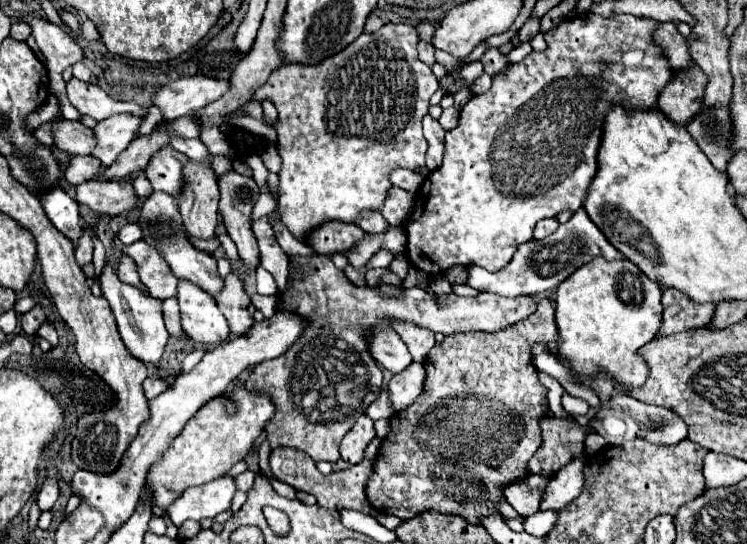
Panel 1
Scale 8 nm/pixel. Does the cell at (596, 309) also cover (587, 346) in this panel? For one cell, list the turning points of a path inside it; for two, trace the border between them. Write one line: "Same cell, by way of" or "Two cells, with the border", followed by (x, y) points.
Same cell, by way of (604, 347)

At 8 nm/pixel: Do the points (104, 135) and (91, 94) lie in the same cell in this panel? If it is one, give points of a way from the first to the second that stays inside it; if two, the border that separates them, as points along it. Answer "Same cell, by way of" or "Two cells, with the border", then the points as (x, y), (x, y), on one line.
Two cells, with the border (98, 122), (108, 119), (113, 115), (120, 114), (134, 115), (134, 118), (139, 118), (142, 120)

